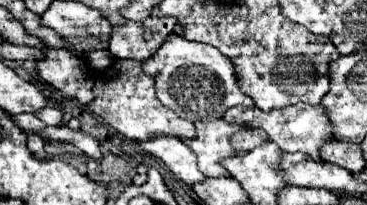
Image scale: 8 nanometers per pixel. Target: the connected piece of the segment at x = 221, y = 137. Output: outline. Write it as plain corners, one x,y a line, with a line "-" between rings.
224,120
196,122
196,138
182,140
198,158
198,168
206,176
228,176
220,160
230,158
234,150
230,148
230,136
238,130
238,124
228,124

